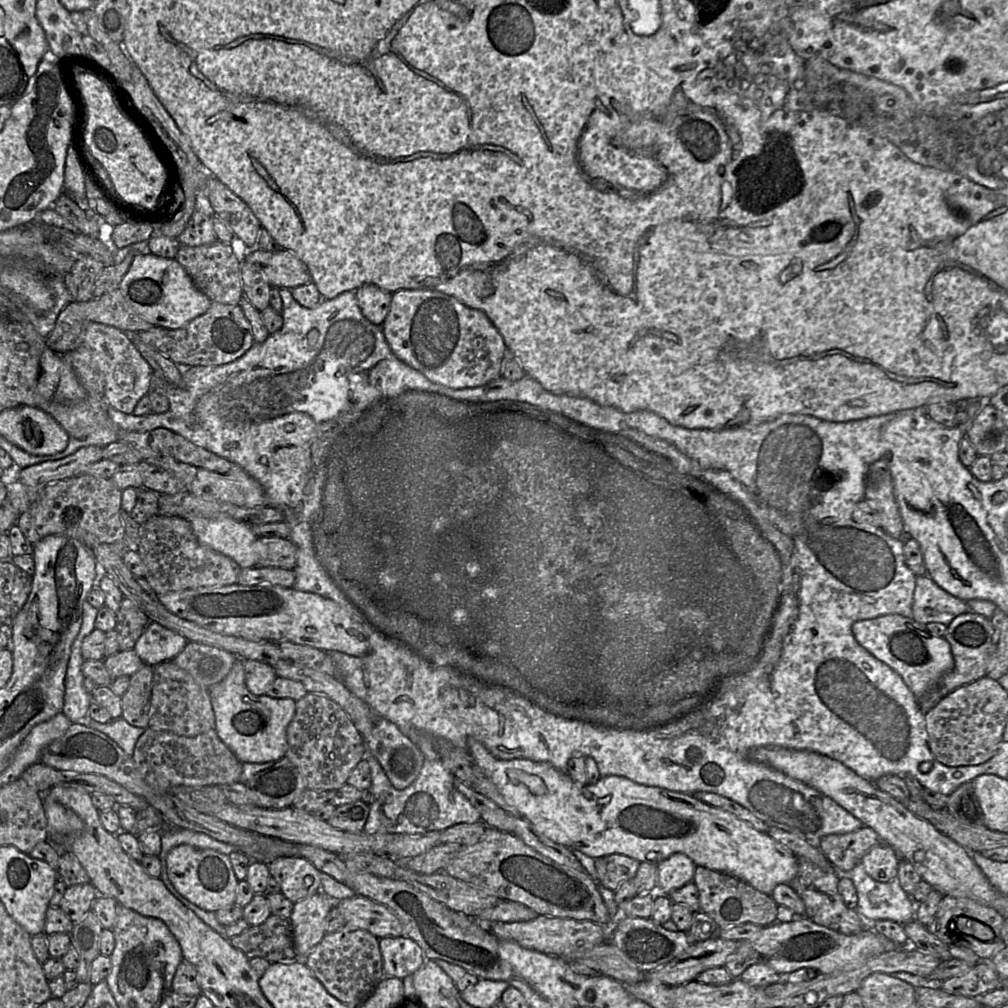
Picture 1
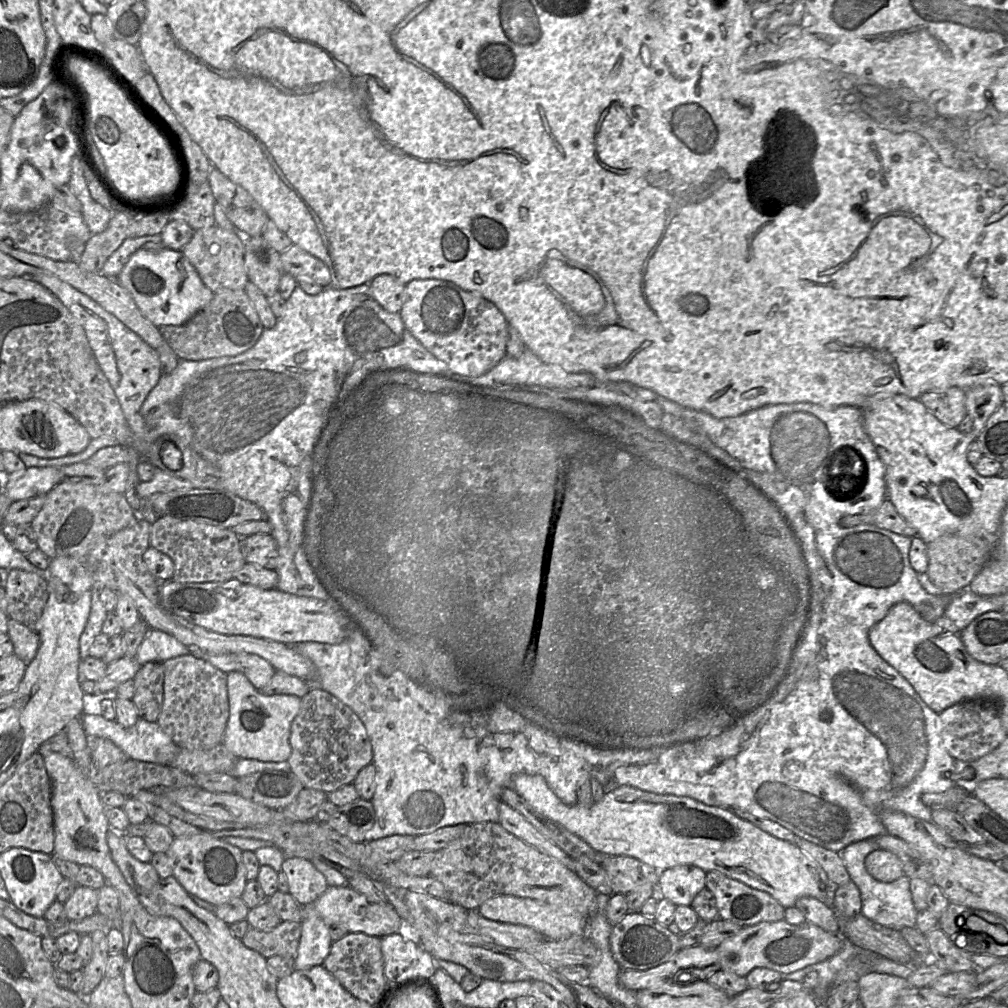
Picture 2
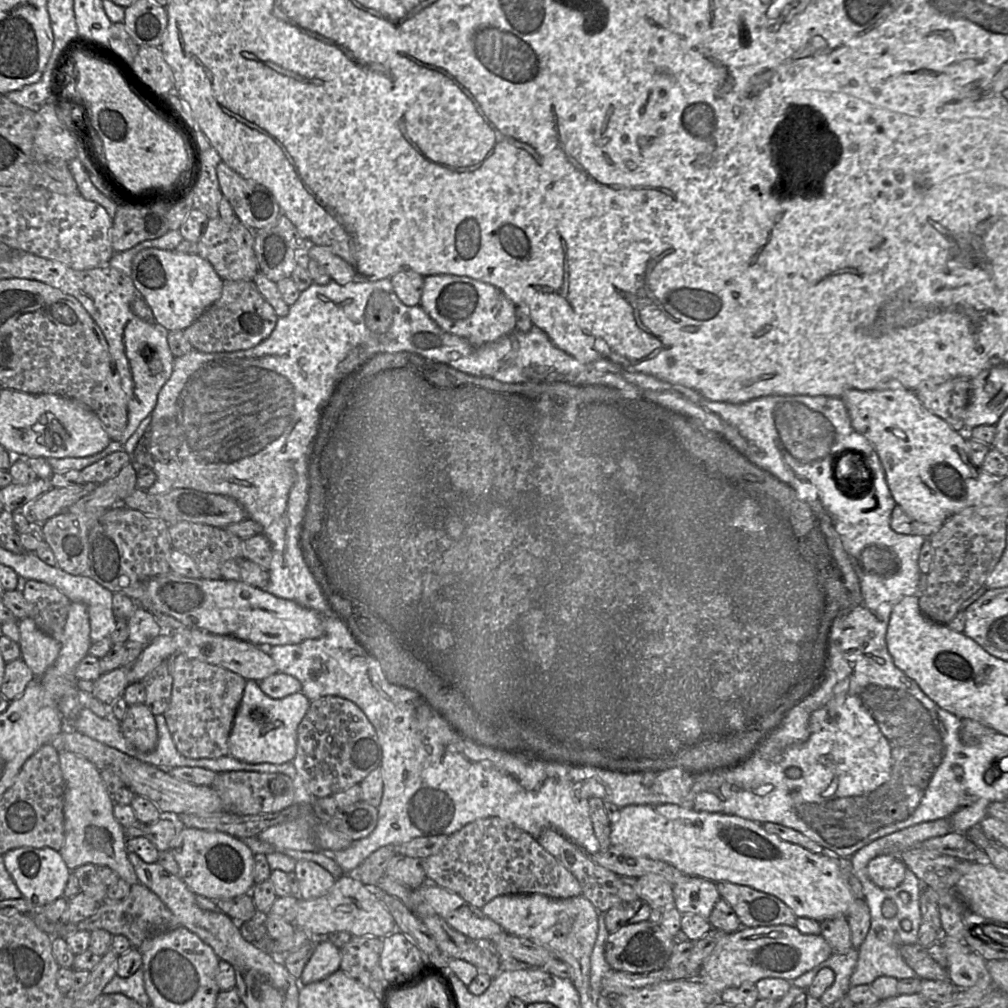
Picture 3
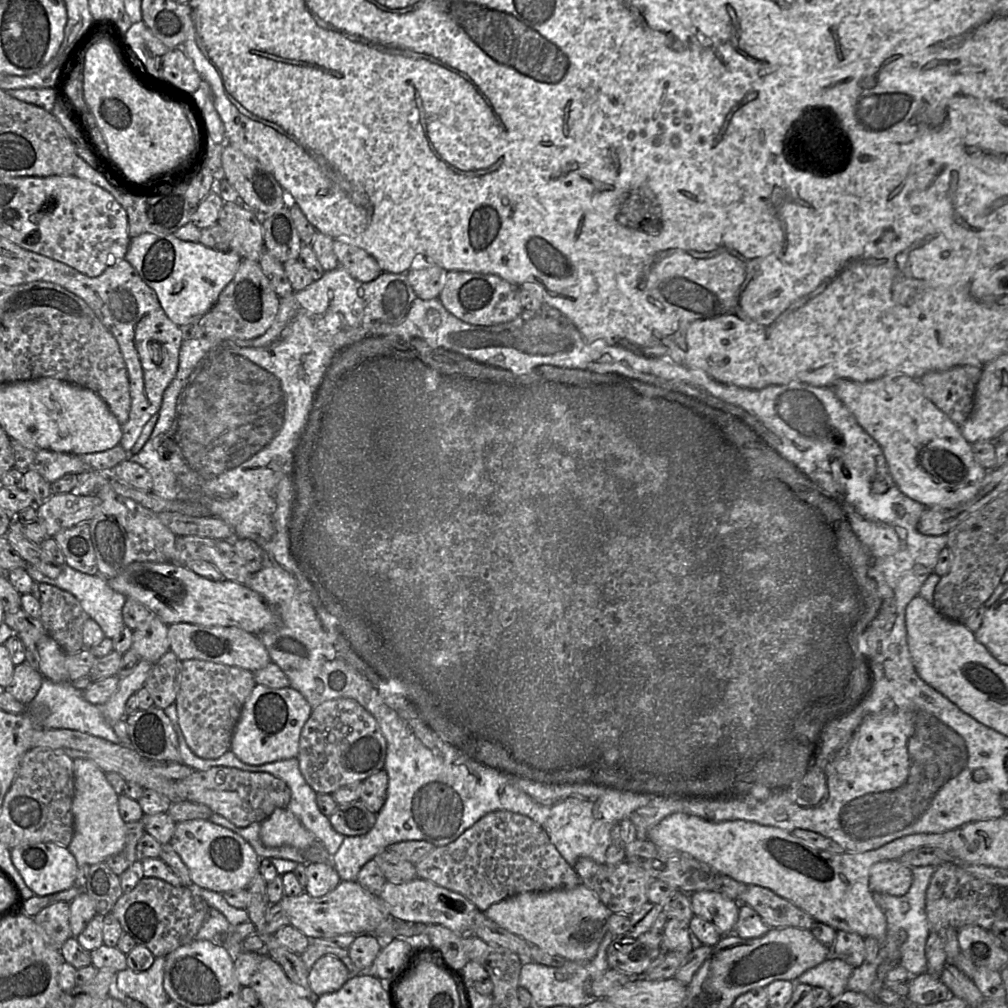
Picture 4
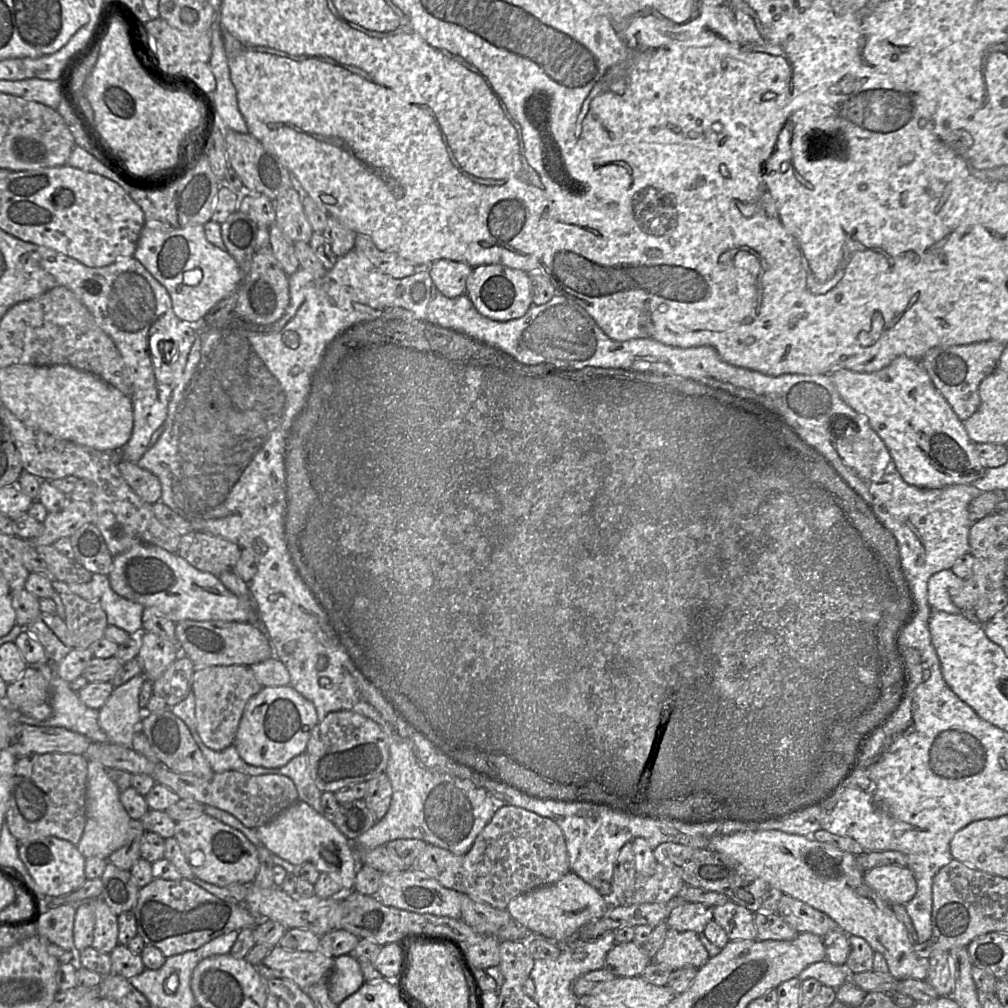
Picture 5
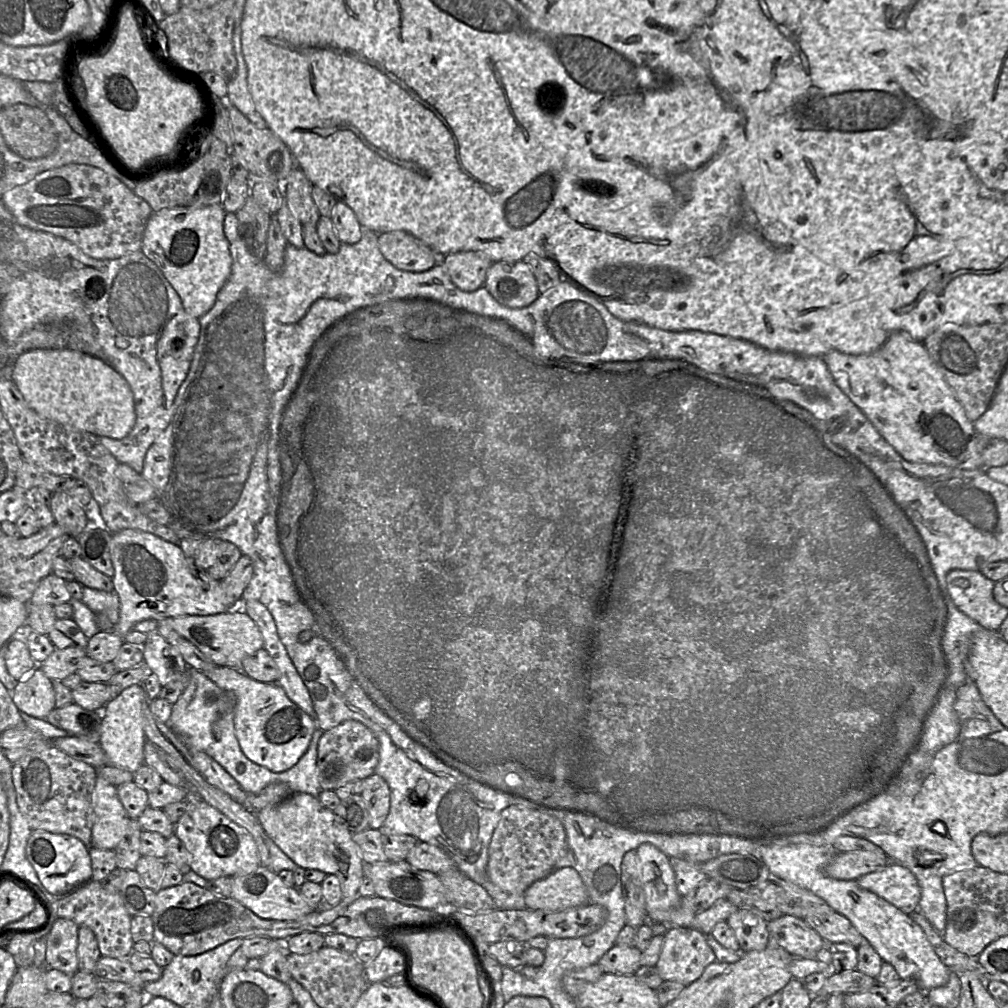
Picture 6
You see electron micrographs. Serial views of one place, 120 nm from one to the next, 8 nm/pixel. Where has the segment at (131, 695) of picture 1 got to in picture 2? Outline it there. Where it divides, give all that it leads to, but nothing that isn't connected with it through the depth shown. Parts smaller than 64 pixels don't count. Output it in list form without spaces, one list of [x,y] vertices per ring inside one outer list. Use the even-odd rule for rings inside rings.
[[[149,662],[141,665],[133,679],[135,693],[132,702],[137,707],[140,719],[156,722],[163,705],[163,662]]]

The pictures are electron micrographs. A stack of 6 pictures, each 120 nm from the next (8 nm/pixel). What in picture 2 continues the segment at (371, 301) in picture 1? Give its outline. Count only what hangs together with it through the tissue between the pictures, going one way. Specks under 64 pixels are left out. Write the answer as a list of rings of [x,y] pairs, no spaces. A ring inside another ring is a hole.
[[[379,275],[369,283],[372,296],[389,313],[400,313],[405,302],[406,284],[391,275]]]

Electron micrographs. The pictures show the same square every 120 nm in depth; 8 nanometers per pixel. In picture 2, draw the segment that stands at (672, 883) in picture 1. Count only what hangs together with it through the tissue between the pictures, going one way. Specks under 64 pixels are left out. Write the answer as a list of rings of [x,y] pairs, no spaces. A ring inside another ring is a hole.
[[[677,865],[659,871],[658,894],[676,906],[691,906],[696,894],[705,887],[706,872],[694,865]]]

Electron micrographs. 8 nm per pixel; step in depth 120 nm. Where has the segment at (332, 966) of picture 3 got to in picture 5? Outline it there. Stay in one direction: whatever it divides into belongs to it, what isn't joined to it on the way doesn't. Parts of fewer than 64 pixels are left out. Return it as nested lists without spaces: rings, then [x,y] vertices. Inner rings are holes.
[[[352,955],[334,958],[334,965],[327,980],[329,997],[340,1004],[365,983],[358,960]]]

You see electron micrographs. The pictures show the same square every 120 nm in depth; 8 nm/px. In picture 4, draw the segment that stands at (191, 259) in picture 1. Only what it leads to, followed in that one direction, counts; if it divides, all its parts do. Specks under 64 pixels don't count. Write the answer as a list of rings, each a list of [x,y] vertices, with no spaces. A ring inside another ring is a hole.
[[[240,202],[224,203],[217,224],[229,235],[230,251],[238,253],[242,260],[259,261],[264,251],[263,221],[251,209]]]

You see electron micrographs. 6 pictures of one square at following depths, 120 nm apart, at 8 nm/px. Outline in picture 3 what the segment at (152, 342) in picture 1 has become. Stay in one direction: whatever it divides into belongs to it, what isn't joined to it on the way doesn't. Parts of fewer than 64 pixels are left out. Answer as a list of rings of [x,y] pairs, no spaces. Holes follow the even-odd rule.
[[[224,281],[220,298],[183,330],[193,349],[203,353],[236,352],[258,345],[276,326],[278,316],[254,281]]]

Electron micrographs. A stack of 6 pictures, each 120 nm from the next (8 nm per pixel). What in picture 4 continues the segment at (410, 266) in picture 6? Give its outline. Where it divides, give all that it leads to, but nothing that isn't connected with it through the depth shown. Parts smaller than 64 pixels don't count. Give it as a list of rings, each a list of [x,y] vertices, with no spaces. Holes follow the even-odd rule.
[[[334,240],[334,252],[338,266],[345,269],[354,279],[369,282],[383,272],[373,256],[347,240]]]

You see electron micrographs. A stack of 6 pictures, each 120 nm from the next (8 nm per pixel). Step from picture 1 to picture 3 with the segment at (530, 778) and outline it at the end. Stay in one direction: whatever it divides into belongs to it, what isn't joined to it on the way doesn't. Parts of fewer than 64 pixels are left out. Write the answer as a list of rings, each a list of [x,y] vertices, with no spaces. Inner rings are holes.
[[[676,804],[629,805],[620,809],[619,815],[611,827],[610,840],[611,846],[622,846],[627,852],[669,863],[688,876],[701,877],[716,883],[726,881],[739,885],[746,885],[756,890],[774,895],[789,906],[797,917],[810,918],[818,922],[825,919],[845,916],[849,905],[855,898],[842,877],[838,864],[838,859],[841,859],[839,856],[821,855],[810,852],[800,845],[784,841],[775,834],[767,832],[759,823],[736,815],[696,811]]]

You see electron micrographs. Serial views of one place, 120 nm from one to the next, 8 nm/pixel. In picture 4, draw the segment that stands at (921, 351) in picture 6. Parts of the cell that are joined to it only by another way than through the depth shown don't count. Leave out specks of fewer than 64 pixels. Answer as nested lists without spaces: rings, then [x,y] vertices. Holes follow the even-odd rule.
[[[894,373],[868,382],[842,379],[832,388],[879,444],[895,484],[907,497],[927,508],[951,509],[977,493],[989,471],[975,460],[959,426],[925,397],[919,380]]]

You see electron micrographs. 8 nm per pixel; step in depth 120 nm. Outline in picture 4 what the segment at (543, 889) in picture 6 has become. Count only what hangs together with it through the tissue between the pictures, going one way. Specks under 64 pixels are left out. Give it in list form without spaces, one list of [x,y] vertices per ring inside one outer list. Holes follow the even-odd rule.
[[[582,883],[572,888],[521,892],[492,904],[483,913],[530,945],[574,962],[586,962],[595,956],[612,914]]]

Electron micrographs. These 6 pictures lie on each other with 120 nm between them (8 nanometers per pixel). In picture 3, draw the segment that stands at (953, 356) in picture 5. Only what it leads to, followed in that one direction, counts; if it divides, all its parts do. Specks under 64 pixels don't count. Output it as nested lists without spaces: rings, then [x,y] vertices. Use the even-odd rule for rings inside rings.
[[[971,379],[928,380],[914,391],[924,407],[958,432],[966,431],[965,414],[971,397]]]

